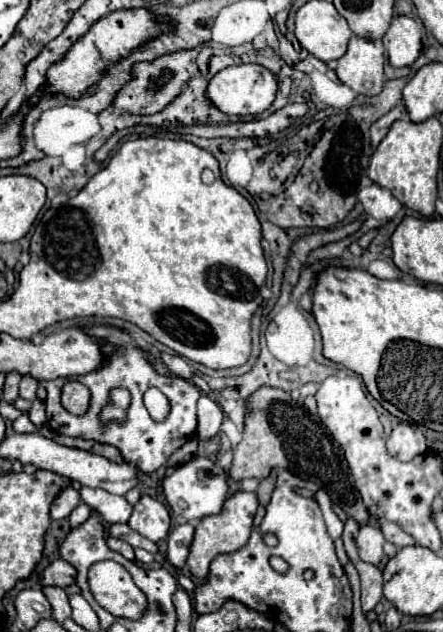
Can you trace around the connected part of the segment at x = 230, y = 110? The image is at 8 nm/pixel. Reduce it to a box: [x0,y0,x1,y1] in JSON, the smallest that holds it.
[208,64,278,116]

